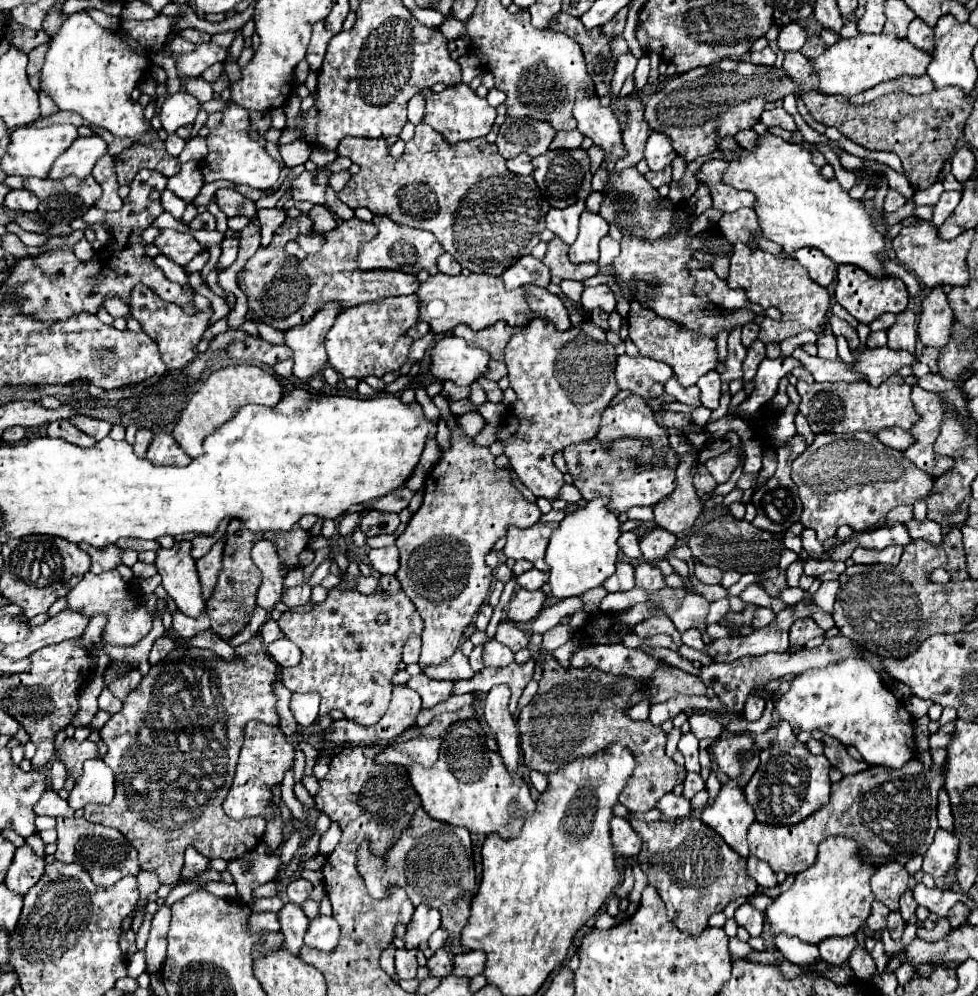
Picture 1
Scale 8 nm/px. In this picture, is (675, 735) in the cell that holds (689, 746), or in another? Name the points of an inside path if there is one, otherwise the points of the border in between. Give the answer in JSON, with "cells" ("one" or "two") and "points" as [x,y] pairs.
{"cells":"two","points":[[682,735],[681,740],[678,744],[678,750],[681,752],[681,755],[685,758],[684,766]]}

